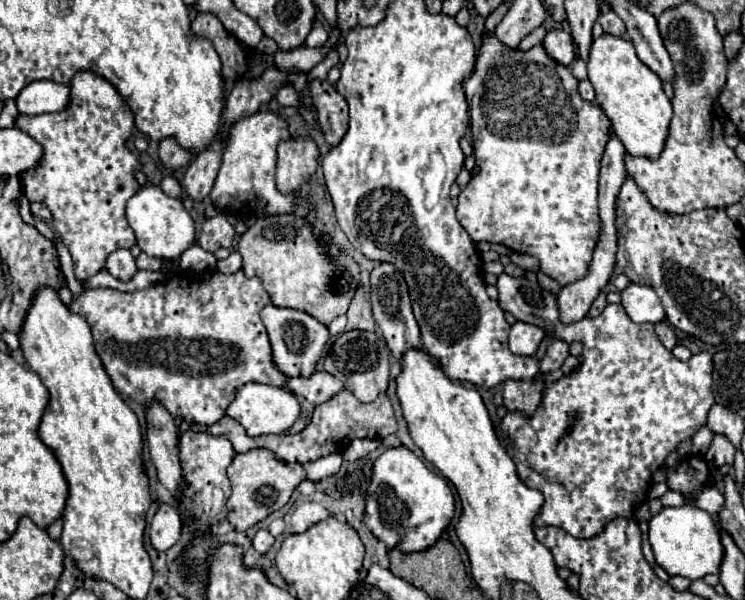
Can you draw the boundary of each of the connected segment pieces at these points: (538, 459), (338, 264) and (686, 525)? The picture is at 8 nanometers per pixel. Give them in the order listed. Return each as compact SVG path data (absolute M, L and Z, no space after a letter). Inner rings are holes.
M503 273L499 275L497 289L501 309L509 311L515 319L535 323L543 327L547 333L553 333L555 339L565 339L567 343L583 343L583 363L579 365L579 369L575 369L571 375L561 377L555 383L549 383L543 391L543 401L539 409L529 419L523 417L519 411L507 411L501 429L505 433L515 433L519 429L519 423L527 423L537 433L537 443L527 451L529 465L523 465L525 469L519 469L521 473L529 473L519 475L521 481L527 487L539 489L545 495L545 503L535 519L535 525L561 527L573 537L589 539L601 533L609 519L631 519L641 497L643 501L647 499L647 489L651 485L653 471L657 471L665 463L667 455L675 451L683 439L693 437L695 431L705 425L705 415L715 403L711 389L711 355L707 351L701 351L693 355L689 361L679 361L669 349L663 347L663 343L655 335L653 325L633 323L627 317L623 305L607 305L595 319L585 317L573 325L561 325L557 319L559 311L555 295L541 289L539 283L533 283L525 277L511 277ZM549 425L561 425L565 429L561 429L561 433L549 435L545 433L549 431L545 429ZM565 483L573 483L575 489L567 491L565 487L561 487Z
M285 213L261 217L241 235L237 251L243 255L245 275L263 281L273 305L305 311L323 325L347 313L359 285L361 267L355 259L343 249L333 255L331 247L321 241L315 223L305 215Z
M693 505L665 507L661 513L649 519L649 541L655 553L655 561L669 573L687 579L701 579L709 573L719 573L723 561L721 533L715 519Z

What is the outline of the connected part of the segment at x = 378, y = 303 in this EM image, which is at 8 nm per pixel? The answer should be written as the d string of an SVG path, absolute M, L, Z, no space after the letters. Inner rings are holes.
M381 263L371 271L371 305L373 305L373 317L383 331L383 337L387 341L387 347L391 349L395 359L401 359L405 351L409 349L423 349L421 333L417 327L417 321L411 311L411 299L407 293L407 285L403 275L389 263Z

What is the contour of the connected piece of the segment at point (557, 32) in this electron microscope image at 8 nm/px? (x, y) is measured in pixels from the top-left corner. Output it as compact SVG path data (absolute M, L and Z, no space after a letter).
M551 29L547 31L547 35L543 37L543 43L541 43L547 51L547 55L557 61L559 65L565 65L569 67L575 59L573 55L573 37L565 31L565 29Z

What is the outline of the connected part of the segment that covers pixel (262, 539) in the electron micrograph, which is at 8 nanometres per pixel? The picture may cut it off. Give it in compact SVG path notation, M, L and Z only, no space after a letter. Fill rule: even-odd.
M259 529L257 533L255 533L255 537L253 537L253 547L255 547L255 551L259 551L259 553L265 553L271 545L273 545L273 535L267 531L267 529Z

